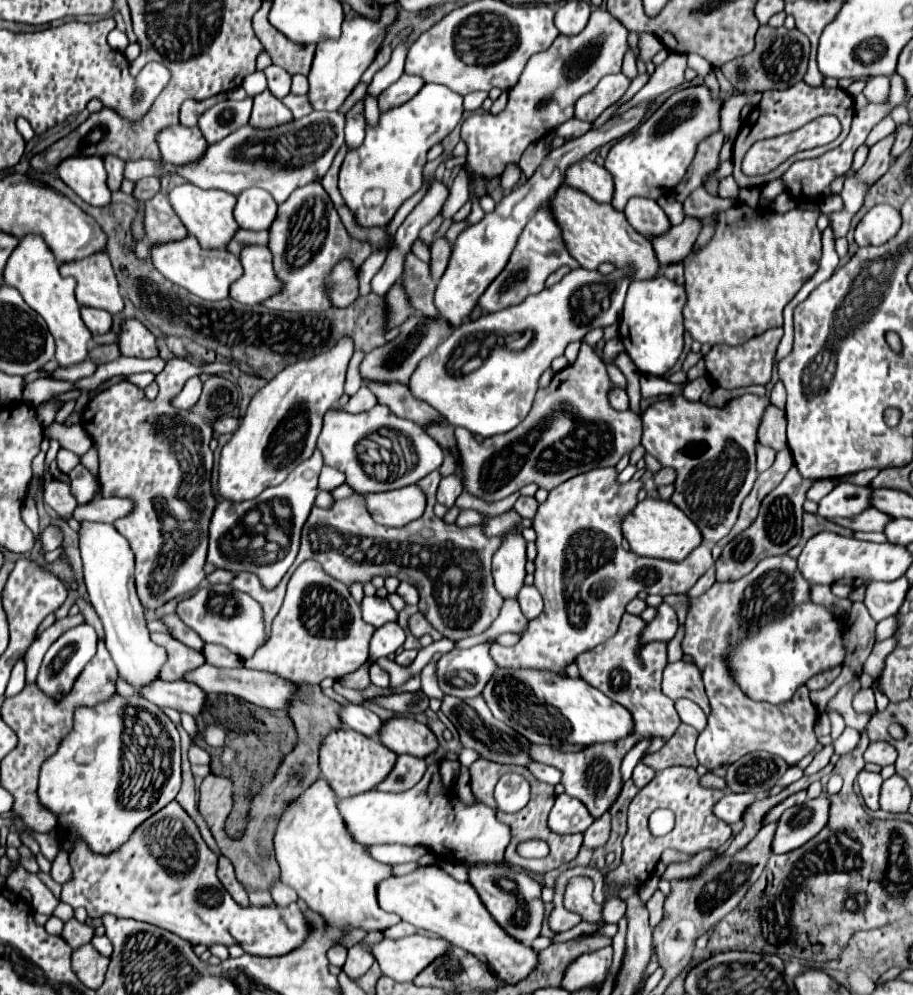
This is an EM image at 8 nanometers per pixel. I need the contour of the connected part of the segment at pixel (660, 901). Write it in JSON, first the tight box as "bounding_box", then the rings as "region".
{"bounding_box":[646,891,666,927],"region":[[[656,891],[656,893],[650,897],[650,901],[646,903],[646,909],[648,909],[648,913],[650,913],[650,925],[652,925],[652,927],[656,927],[656,925],[660,923],[660,919],[662,919],[664,901],[666,901],[666,895],[664,895],[662,891]]]}

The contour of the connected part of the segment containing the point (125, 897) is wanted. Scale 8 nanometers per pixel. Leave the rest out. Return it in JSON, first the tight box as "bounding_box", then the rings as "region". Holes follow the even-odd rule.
{"bounding_box":[60,801,308,957],"region":[[[170,801],[164,809],[154,813],[150,819],[146,819],[132,835],[130,839],[116,851],[102,855],[94,853],[86,841],[74,841],[72,852],[69,855],[69,863],[72,868],[72,879],[62,885],[60,901],[72,905],[72,907],[84,907],[90,917],[102,917],[104,913],[112,913],[116,917],[132,917],[138,921],[152,923],[156,927],[162,927],[166,931],[176,933],[178,937],[190,941],[192,945],[242,945],[242,949],[250,955],[260,957],[274,957],[284,955],[292,951],[296,945],[300,945],[308,935],[308,923],[302,917],[302,911],[296,903],[288,907],[240,907],[224,889],[224,885],[216,877],[216,865],[218,857],[208,849],[202,837],[198,837],[198,827],[184,813],[178,801]],[[144,841],[156,841],[156,857],[148,853],[148,845]]]}

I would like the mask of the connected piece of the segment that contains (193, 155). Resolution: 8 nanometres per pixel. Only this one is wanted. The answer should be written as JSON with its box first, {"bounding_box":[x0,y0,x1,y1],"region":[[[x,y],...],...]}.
{"bounding_box":[160,125,208,165],"region":[[[174,125],[160,133],[160,151],[162,159],[172,165],[188,165],[200,161],[208,149],[208,141],[204,139],[198,127],[184,127]]]}

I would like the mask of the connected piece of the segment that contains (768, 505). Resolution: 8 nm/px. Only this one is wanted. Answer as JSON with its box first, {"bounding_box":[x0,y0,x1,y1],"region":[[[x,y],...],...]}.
{"bounding_box":[716,469,814,581],"region":[[[790,469],[784,481],[764,497],[760,505],[760,513],[756,521],[740,535],[736,535],[722,551],[720,559],[716,561],[716,579],[718,581],[730,581],[730,579],[740,579],[746,573],[750,573],[758,561],[770,555],[784,555],[788,553],[794,545],[800,541],[802,533],[802,505],[806,501],[806,491],[814,485],[814,481],[804,479],[798,469]]]}

